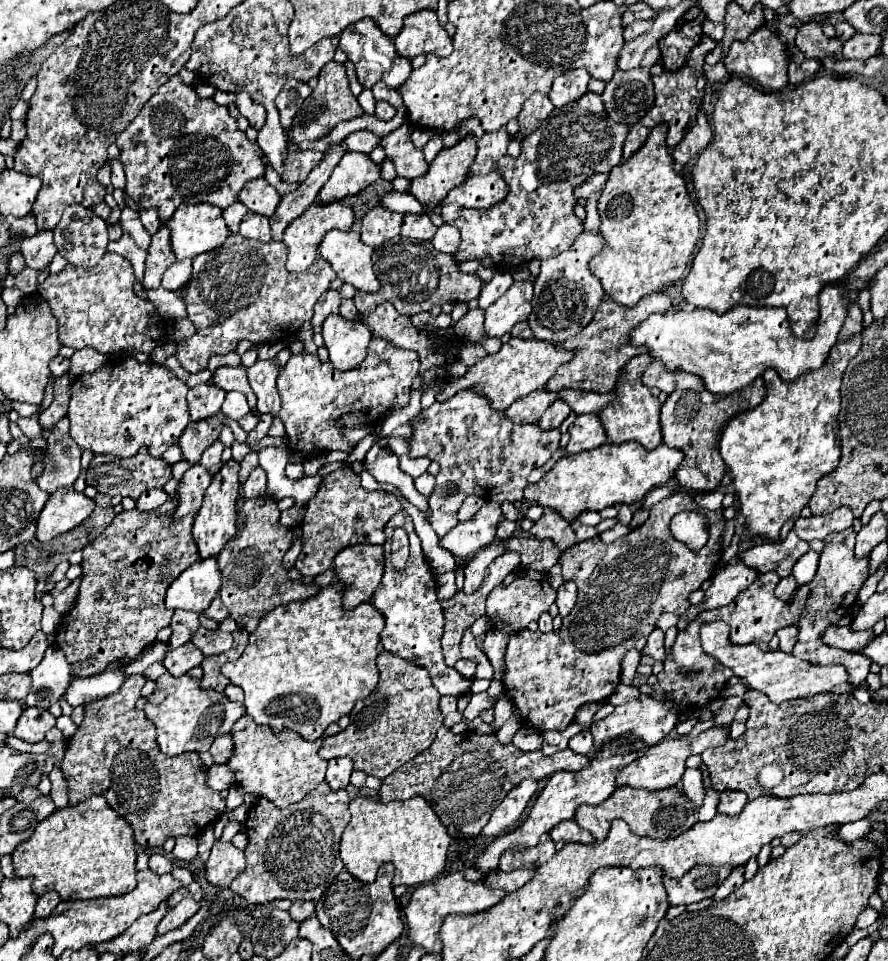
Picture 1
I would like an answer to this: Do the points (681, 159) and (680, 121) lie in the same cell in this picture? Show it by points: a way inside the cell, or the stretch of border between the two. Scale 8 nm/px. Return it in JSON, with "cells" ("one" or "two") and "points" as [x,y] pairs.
{"cells":"two","points":[[676,145],[678,145],[678,143],[680,143],[680,141],[683,138]]}

